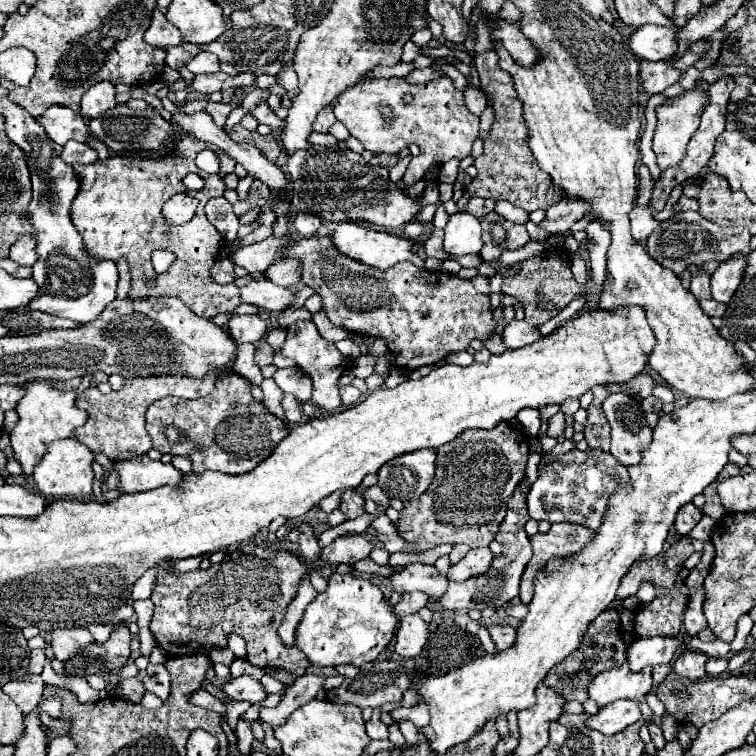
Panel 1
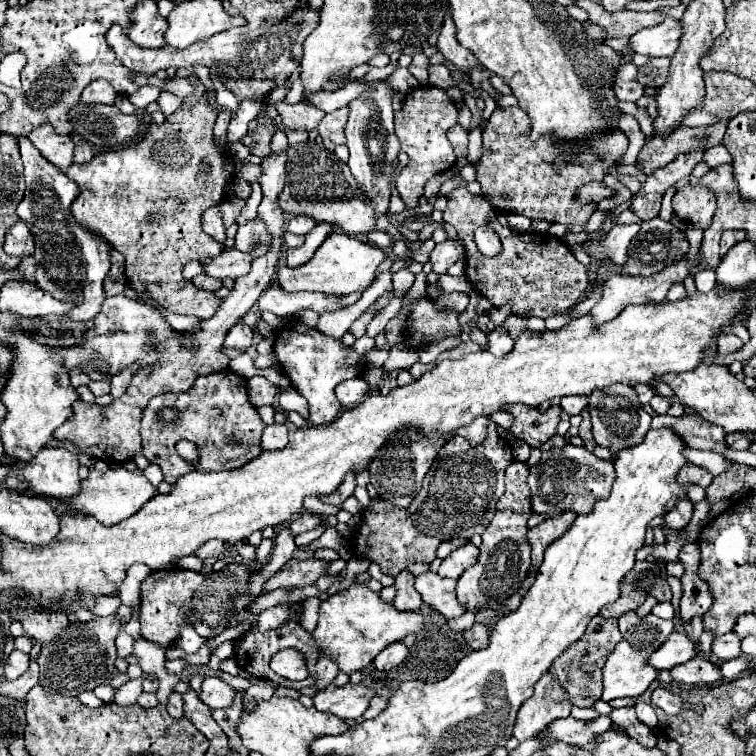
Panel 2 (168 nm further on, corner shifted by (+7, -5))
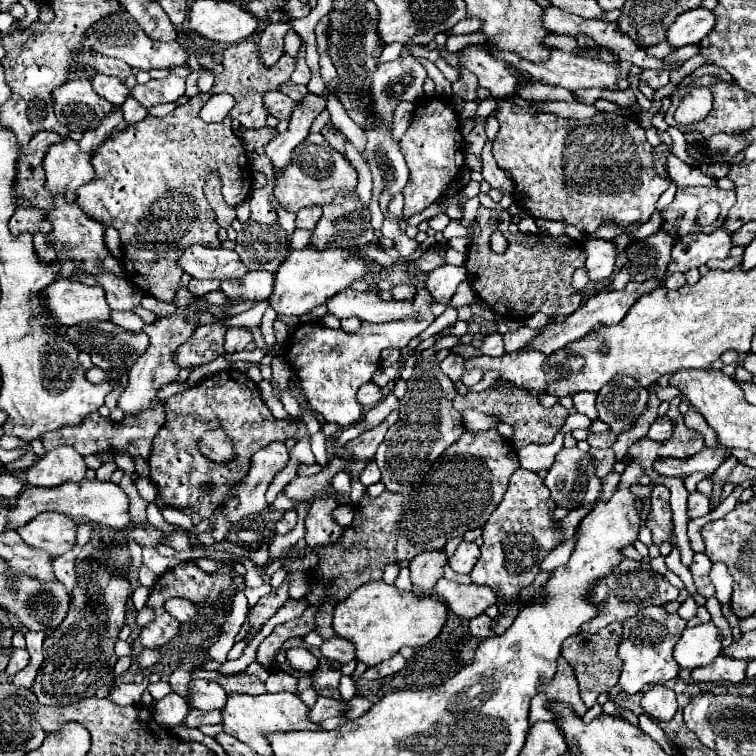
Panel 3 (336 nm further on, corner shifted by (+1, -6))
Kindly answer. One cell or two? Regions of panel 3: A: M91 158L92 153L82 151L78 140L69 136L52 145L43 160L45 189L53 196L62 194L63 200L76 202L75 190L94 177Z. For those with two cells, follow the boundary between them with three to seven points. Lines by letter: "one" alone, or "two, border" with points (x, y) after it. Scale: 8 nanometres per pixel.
A: one

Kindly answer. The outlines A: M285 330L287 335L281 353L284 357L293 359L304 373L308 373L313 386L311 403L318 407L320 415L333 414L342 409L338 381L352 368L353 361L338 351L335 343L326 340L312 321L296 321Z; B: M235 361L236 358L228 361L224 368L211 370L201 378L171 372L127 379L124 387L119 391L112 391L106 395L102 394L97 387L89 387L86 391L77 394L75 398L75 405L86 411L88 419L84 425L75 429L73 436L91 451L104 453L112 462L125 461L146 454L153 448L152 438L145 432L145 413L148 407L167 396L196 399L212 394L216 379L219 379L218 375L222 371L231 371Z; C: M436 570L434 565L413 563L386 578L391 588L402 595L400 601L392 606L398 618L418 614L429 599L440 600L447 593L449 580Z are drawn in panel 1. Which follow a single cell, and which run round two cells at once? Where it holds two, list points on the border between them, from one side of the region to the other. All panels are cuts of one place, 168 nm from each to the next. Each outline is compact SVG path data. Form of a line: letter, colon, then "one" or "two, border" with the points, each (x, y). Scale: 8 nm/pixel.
A: one
B: one
C: two, border (401, 594), (404, 591), (419, 590), (429, 598)

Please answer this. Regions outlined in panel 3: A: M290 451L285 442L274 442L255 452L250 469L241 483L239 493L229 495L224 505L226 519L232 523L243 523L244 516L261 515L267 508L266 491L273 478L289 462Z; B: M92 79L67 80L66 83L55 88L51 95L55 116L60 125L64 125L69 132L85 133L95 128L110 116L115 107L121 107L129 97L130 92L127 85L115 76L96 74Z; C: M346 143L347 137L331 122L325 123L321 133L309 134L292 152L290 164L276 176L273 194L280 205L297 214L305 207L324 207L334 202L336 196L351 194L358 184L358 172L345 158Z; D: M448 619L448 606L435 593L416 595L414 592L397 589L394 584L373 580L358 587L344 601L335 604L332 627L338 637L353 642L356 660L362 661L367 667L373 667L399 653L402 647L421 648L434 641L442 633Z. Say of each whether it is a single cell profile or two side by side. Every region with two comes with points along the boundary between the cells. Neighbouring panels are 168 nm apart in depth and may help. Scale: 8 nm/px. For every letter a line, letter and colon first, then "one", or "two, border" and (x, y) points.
A: one
B: two, border (91, 80), (91, 87), (115, 106)
C: two, border (321, 133), (323, 138), (344, 156)
D: one

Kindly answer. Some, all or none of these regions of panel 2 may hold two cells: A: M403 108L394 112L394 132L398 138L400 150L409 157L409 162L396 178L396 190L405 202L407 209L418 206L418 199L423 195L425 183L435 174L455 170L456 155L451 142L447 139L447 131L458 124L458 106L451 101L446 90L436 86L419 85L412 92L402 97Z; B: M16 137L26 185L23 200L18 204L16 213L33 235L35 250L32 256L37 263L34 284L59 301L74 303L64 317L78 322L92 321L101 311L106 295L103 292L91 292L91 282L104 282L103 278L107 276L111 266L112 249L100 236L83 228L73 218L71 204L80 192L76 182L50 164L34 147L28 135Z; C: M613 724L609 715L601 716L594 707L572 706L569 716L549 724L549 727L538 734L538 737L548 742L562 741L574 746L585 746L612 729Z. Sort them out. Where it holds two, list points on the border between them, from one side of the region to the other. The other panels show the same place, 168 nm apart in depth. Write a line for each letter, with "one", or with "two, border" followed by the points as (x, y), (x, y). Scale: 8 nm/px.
A: one
B: one
C: two, border (569, 715), (576, 719), (592, 719), (599, 715)

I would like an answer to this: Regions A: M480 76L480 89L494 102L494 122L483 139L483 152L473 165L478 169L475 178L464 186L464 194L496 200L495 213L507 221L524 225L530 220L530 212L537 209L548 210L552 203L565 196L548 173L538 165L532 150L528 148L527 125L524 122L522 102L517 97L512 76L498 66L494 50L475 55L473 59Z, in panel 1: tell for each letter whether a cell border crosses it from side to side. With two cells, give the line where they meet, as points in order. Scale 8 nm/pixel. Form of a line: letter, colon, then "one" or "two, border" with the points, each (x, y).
A: two, border (496, 201), (508, 201), (529, 213)

